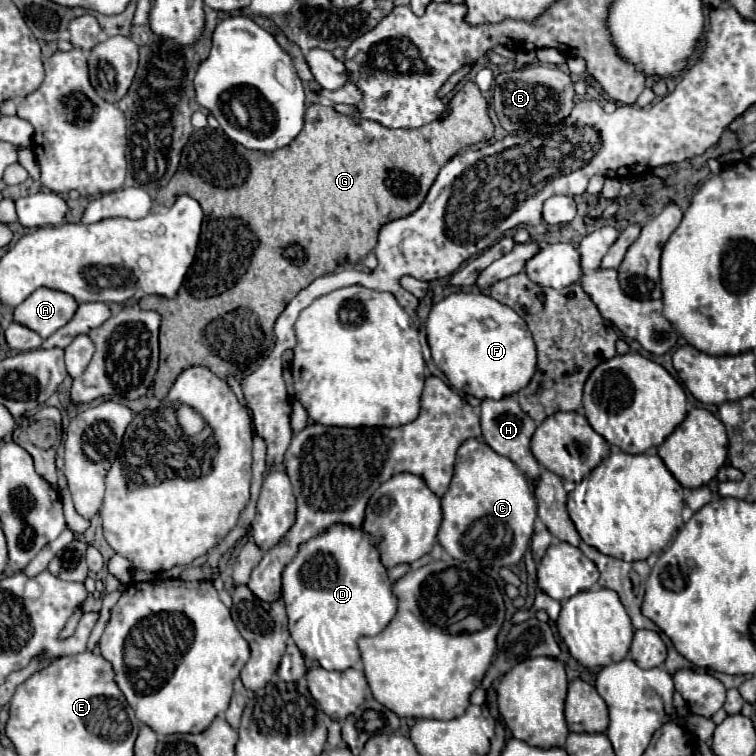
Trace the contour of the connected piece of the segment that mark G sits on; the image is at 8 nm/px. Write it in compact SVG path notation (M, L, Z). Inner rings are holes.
M466 82L458 92L456 92L456 96L450 100L450 106L448 106L448 112L446 112L448 116L442 116L442 118L438 118L438 120L434 120L432 124L426 124L426 126L420 126L420 128L408 129L408 128L386 128L386 126L382 126L380 122L374 122L374 120L362 120L362 118L352 118L352 116L344 116L344 114L340 114L340 112L336 112L332 106L322 106L322 104L312 104L308 110L306 110L306 114L304 114L304 128L302 128L302 132L292 140L292 144L290 146L286 146L286 148L280 148L280 150L274 150L274 152L260 152L260 150L248 150L246 146L236 146L236 142L232 142L232 140L228 140L224 134L216 134L214 130L196 130L192 136L190 136L190 140L188 140L188 144L184 146L184 150L182 150L182 160L180 160L180 166L178 166L178 172L172 176L172 180L168 182L168 186L164 186L164 188L160 188L160 192L158 192L158 196L156 196L156 202L158 204L162 204L162 206L172 206L174 202L176 202L176 198L178 196L182 196L182 194L188 194L188 196L192 196L194 200L198 200L198 204L202 206L202 210L204 210L204 214L208 216L208 218L212 218L212 220L218 220L218 224L208 224L208 226L204 226L204 230L202 230L202 242L198 244L198 252L196 252L196 260L194 260L194 264L192 264L192 268L188 270L188 274L186 274L186 280L184 280L184 286L180 288L180 292L178 292L178 296L174 298L174 300L168 300L168 298L162 298L162 296L144 296L142 300L140 300L140 308L142 310L156 310L156 312L160 312L160 316L162 316L162 324L160 324L160 368L158 368L158 372L156 372L156 378L154 378L154 396L156 398L164 398L166 394L168 394L168 390L170 390L170 386L174 384L174 380L178 378L178 374L182 372L182 370L186 370L186 368L190 368L190 366L204 366L204 368L210 368L214 374L218 374L220 378L226 378L228 374L236 374L236 372L242 372L242 370L246 370L246 356L248 356L248 364L250 362L254 362L258 356L260 356L260 352L262 352L262 346L266 348L266 346L270 346L270 342L272 342L272 326L274 326L274 322L276 322L276 318L280 316L280 312L286 308L286 304L304 288L304 286L308 286L308 282L312 282L314 278L318 278L318 276L322 276L322 274L328 274L328 272L334 272L340 264L352 264L352 266L356 266L358 264L358 260L362 260L374 246L376 246L376 236L378 236L378 230L380 230L380 226L384 226L386 222L390 222L390 220L396 220L396 218L402 218L402 216L408 216L408 214L412 214L422 202L424 202L424 198L426 198L426 194L428 194L428 190L430 190L430 186L432 186L432 182L436 180L436 176L438 176L438 172L440 172L440 168L450 160L450 158L454 158L462 148L466 148L466 146L472 146L472 144L478 144L478 142L484 142L484 140L490 140L492 136L494 136L494 126L492 126L492 122L490 122L490 116L488 116L488 102L486 102L486 98L482 96L482 92L478 90L478 86L474 84L474 82ZM244 150L248 150L248 166L244 166ZM280 194L286 194L286 196L282 196L282 202L280 204L276 204L276 196L280 196ZM220 220L228 220L228 226L222 226L220 224Z

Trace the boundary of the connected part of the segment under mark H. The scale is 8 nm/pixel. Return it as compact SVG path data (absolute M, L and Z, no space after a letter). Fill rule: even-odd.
M506 396L502 400L482 400L480 404L480 420L482 420L482 436L484 442L496 450L502 456L508 456L522 472L526 478L536 480L540 478L540 464L536 462L532 450L530 450L530 438L536 430L536 424L532 422L532 418L528 418L528 414L524 414L518 406L516 400L512 400L514 396Z

